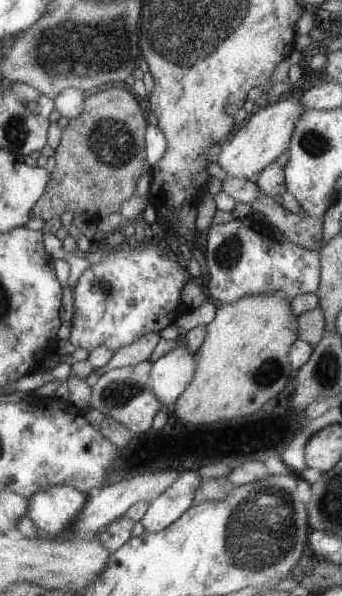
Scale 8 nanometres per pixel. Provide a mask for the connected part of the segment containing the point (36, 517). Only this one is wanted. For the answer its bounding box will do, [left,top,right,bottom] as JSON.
[27,484,88,539]

